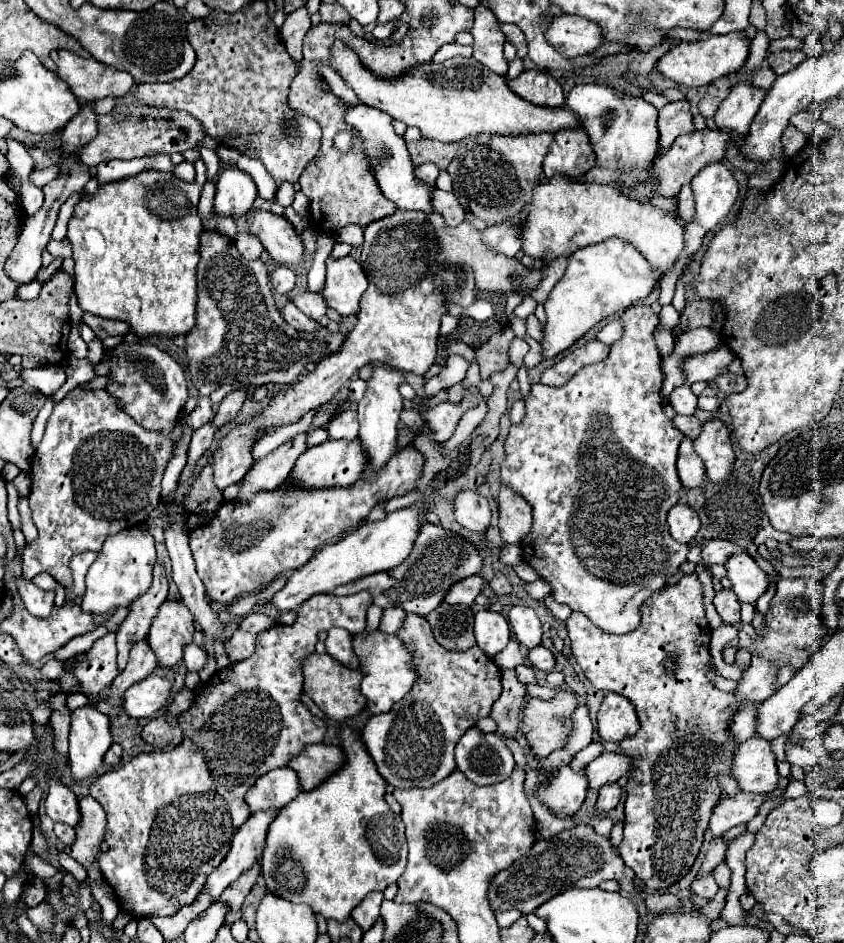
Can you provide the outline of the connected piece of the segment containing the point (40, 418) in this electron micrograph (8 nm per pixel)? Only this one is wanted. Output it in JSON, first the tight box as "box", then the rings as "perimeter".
{"box":[31,401,53,450],"perimeter":[[[46,401],[33,423],[31,431],[31,443],[34,450],[37,448],[39,442],[41,441],[46,422],[52,410],[53,410],[53,403],[51,401]]]}

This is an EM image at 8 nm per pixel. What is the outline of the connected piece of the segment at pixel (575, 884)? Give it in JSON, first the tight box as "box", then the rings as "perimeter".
{"box":[489,824,633,914],"perimeter":[[[579,824],[559,832],[551,840],[537,840],[527,856],[519,858],[519,862],[513,862],[511,868],[495,874],[489,882],[489,904],[493,912],[517,908],[523,914],[529,914],[563,890],[593,888],[603,880],[617,880],[623,884],[625,892],[631,892],[633,878],[633,872],[611,846],[609,836],[599,836],[591,826]]]}

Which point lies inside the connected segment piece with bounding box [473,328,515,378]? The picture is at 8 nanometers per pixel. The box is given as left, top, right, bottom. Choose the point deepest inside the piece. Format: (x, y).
(492, 356)

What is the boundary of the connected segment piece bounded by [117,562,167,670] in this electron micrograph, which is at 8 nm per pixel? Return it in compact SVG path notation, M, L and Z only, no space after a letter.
M157 562L155 570L153 570L151 588L129 606L131 612L129 612L129 616L125 618L125 622L121 624L121 628L117 632L117 652L119 652L117 654L117 664L119 664L119 670L125 668L131 646L135 642L147 638L151 620L157 614L159 606L165 602L165 598L167 598L165 566L163 566L163 562Z

